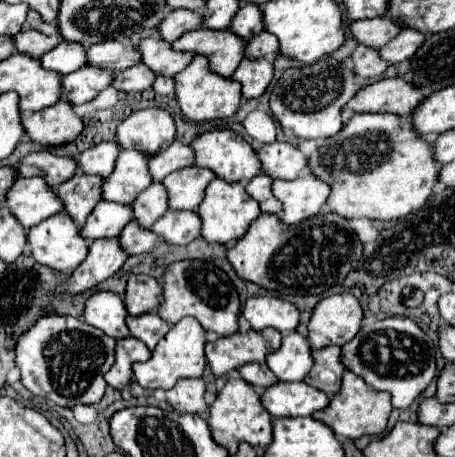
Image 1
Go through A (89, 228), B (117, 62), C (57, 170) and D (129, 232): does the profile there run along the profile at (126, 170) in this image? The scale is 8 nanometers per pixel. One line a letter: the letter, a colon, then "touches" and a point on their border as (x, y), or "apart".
A: touches (116, 202)
B: apart
C: apart
D: apart

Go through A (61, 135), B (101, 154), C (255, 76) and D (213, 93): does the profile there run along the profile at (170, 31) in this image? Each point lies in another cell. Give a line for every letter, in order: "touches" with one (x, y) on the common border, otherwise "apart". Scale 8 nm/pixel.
A: apart
B: apart
C: apart
D: apart

